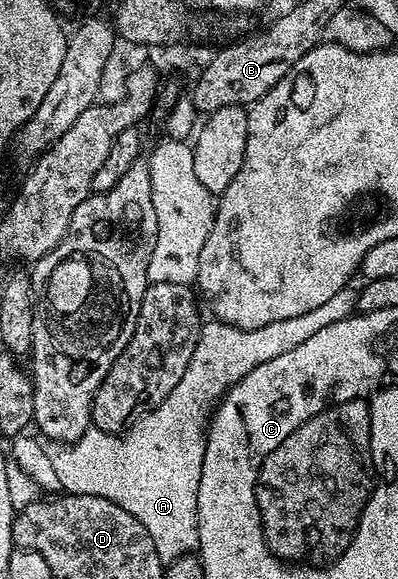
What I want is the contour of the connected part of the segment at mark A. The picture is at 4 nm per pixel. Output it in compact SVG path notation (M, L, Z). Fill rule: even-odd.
M355 286L342 288L322 306L316 306L305 314L297 314L297 318L269 322L269 326L238 328L232 324L225 324L221 320L208 319L202 325L185 374L152 412L146 412L122 435L108 434L92 426L87 428L85 434L81 434L81 438L77 438L74 444L55 446L50 449L53 471L57 474L62 491L72 496L77 494L100 496L106 500L112 500L117 506L133 514L133 518L137 518L143 523L145 530L149 530L149 538L153 538L153 546L157 546L157 554L165 562L194 553L199 546L197 490L201 482L201 466L205 462L207 429L219 401L227 395L230 388L237 382L241 382L241 378L245 378L245 374L249 374L249 370L281 354L286 354L288 350L294 350L296 346L301 346L301 342L317 334L317 330L322 330L325 326L333 326L333 322L341 322L352 315L358 306L359 291L360 289Z

